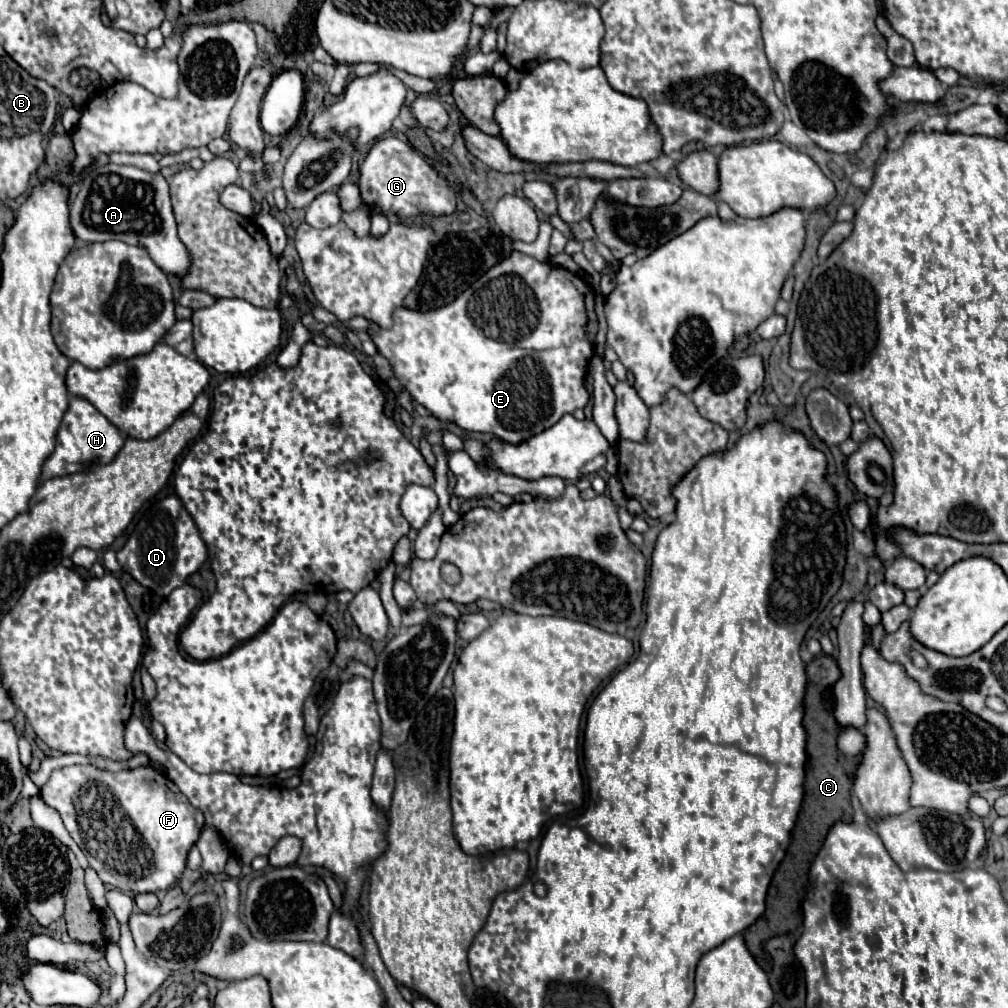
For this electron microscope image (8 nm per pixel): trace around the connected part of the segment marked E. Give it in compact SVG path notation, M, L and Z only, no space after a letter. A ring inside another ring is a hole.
M514 251L508 259L494 265L488 273L484 273L484 277L480 277L480 281L472 283L464 293L460 293L460 297L456 297L456 301L452 301L452 305L444 305L444 309L430 309L428 313L416 313L414 309L398 307L394 311L392 319L394 319L394 325L390 329L380 329L380 325L376 325L374 321L368 321L370 323L368 335L372 337L374 345L378 345L378 351L388 359L396 379L410 391L410 395L418 403L422 403L442 423L450 421L450 423L462 427L464 431L490 433L494 437L498 437L500 441L518 445L518 443L526 441L528 437L552 427L556 421L560 421L562 415L574 413L576 409L584 409L584 405L590 399L588 391L584 387L584 375L586 375L588 361L594 355L594 337L596 337L596 329L598 329L598 321L594 315L594 291L588 287L588 283L570 275L566 269L562 269L550 261L542 263L530 255Z

